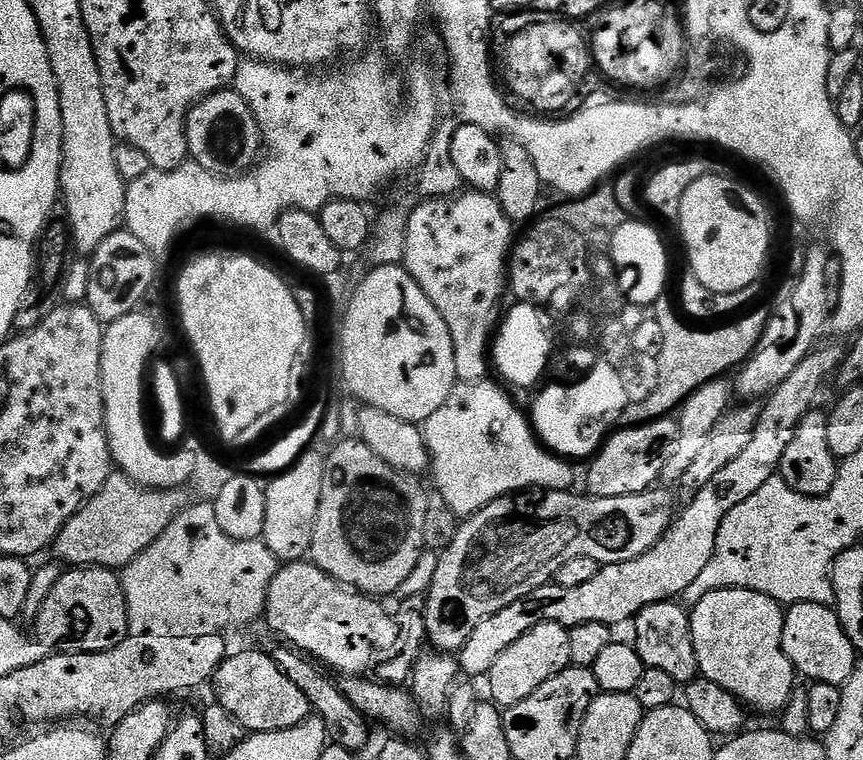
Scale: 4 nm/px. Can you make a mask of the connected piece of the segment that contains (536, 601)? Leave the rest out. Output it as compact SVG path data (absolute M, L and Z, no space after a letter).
M832 340L829 344L823 344L821 343L813 348L806 358L802 358L802 362L798 362L798 367L790 373L790 378L786 378L786 382L782 382L777 386L767 399L763 401L760 417L758 418L758 426L754 430L746 448L725 468L718 470L718 474L714 474L714 478L697 491L700 493L685 508L683 505L679 516L671 523L670 527L672 529L669 532L667 529L659 543L653 546L646 554L642 554L630 562L603 565L597 577L588 584L582 585L577 591L556 586L552 587L553 589L546 589L545 592L534 592L526 598L522 598L512 604L510 602L507 606L501 607L492 616L481 619L473 627L472 637L469 638L467 645L461 648L458 653L458 663L463 675L465 677L467 675L480 676L480 678L487 677L494 666L494 662L498 662L500 655L511 644L518 642L518 638L525 636L532 627L543 623L543 621L559 622L568 626L573 622L598 620L601 622L607 621L609 625L617 626L616 624L624 624L627 620L629 623L646 606L657 604L663 600L675 601L677 598L683 597L686 589L702 574L702 570L706 570L706 566L716 549L718 530L722 526L726 514L730 514L730 510L734 510L734 506L746 502L746 498L750 498L750 494L754 494L754 490L759 490L760 487L765 486L771 476L779 473L780 459L782 454L786 454L786 446L790 446L790 438L794 438L798 422L802 422L802 418L806 413L813 411L815 404L812 403L819 398L820 391L824 388L824 379L828 375L829 379L839 369L841 362L844 361L846 348L843 343L840 345L838 341Z

